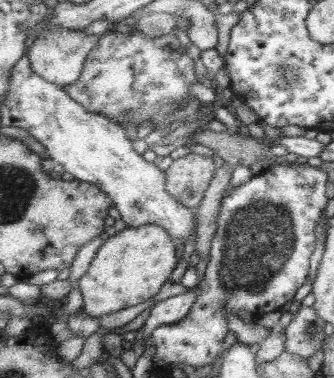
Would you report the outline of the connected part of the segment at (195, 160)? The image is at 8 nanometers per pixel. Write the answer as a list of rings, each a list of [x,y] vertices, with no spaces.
[[[191,152],[177,158],[164,171],[166,192],[184,207],[194,210],[200,206],[215,169],[214,160],[205,155]]]

